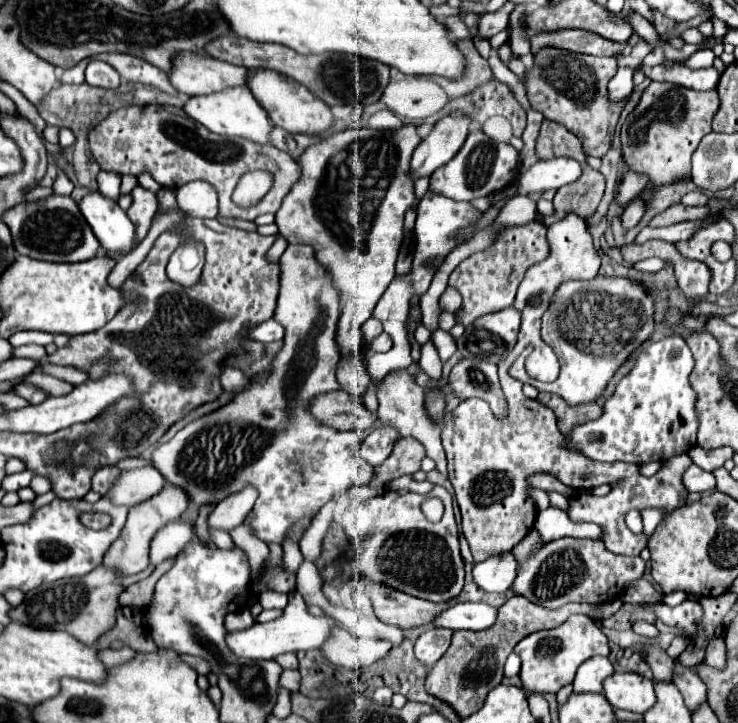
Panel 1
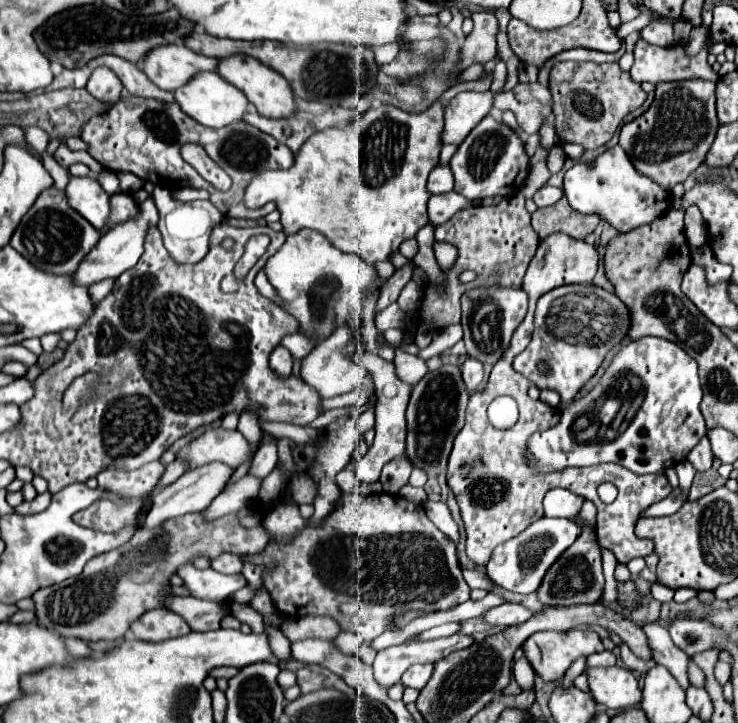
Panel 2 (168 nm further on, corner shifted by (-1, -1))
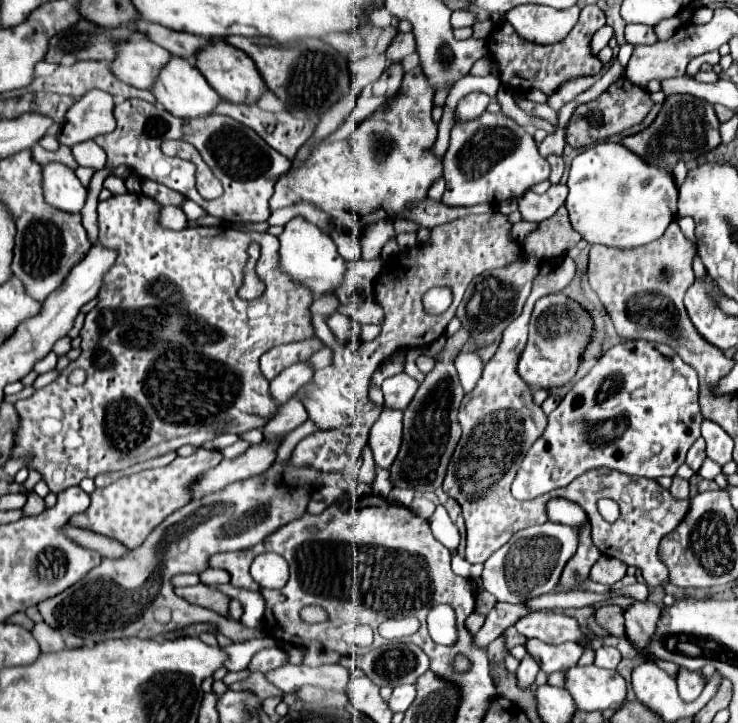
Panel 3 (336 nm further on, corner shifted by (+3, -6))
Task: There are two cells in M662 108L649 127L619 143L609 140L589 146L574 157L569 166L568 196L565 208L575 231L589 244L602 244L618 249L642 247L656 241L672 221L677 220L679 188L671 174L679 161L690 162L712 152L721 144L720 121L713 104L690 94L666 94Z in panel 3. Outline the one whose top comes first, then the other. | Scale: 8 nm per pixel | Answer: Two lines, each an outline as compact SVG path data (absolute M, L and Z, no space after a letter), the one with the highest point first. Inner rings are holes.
M666 94L661 106L660 112L649 127L619 141L649 166L672 173L679 161L697 160L721 144L721 123L715 115L713 104L690 94Z
M605 140L582 149L569 168L565 208L572 227L588 244L642 247L656 241L677 220L679 188L673 175L649 166L620 143Z

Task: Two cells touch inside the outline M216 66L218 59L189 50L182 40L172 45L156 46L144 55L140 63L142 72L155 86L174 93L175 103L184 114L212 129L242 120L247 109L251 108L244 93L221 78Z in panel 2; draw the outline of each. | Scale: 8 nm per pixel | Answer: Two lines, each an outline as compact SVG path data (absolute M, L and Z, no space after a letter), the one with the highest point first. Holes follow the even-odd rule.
M178 41L174 44L156 46L155 49L149 50L141 60L140 67L147 78L154 83L155 86L162 90L167 90L174 93L180 86L184 86L185 82L196 76L200 72L216 71L218 59L213 57L202 56L197 52L189 50L183 44L183 41Z
M217 71L196 74L185 82L184 86L174 91L174 100L184 114L188 114L199 124L212 129L229 126L232 122L242 120L247 109L251 108L244 93L221 78Z

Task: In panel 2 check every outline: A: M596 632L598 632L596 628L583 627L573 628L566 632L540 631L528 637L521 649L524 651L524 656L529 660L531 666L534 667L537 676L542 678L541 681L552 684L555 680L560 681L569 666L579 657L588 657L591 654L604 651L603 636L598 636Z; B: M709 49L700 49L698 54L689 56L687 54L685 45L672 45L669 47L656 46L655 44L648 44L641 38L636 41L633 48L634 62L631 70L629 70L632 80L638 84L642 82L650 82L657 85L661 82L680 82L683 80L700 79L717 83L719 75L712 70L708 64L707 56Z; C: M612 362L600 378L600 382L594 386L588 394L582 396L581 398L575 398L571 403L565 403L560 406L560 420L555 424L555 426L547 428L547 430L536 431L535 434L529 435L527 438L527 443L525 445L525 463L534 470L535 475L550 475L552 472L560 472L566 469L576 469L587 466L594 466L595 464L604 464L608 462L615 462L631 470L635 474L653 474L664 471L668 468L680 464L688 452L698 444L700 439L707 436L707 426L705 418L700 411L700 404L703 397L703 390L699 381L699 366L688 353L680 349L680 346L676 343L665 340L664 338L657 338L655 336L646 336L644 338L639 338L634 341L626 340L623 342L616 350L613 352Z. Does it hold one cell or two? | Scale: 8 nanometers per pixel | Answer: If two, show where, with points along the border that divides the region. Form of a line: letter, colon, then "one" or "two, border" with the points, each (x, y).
A: one
B: one
C: one

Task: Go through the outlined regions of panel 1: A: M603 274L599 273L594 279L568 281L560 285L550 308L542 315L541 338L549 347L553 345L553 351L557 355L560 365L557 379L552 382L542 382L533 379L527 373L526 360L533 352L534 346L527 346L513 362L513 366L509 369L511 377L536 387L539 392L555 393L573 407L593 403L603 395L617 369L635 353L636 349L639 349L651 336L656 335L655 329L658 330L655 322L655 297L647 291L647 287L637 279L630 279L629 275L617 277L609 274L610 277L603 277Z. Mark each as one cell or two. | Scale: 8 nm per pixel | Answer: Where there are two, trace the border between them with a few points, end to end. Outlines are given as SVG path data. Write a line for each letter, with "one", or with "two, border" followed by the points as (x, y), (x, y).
A: one

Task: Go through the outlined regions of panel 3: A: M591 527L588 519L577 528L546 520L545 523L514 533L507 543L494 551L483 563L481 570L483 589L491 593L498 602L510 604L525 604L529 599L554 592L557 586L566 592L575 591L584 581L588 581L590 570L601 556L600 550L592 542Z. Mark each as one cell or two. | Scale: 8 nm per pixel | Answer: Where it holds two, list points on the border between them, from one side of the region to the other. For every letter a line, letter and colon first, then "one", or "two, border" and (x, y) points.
A: two, border (577, 528), (576, 549), (565, 563), (556, 583), (557, 585)

